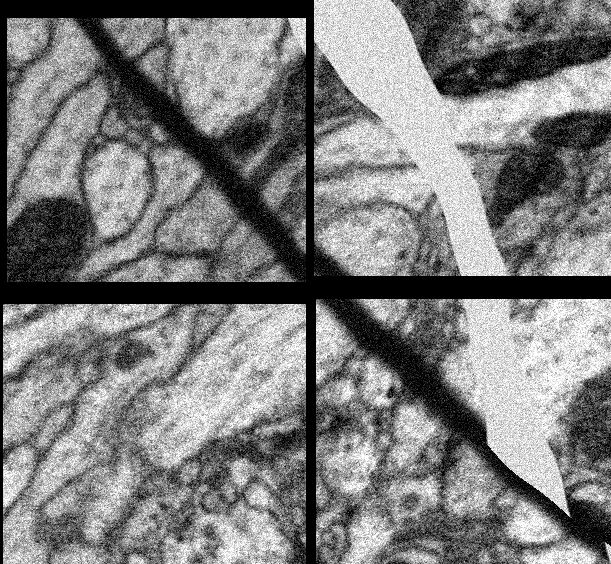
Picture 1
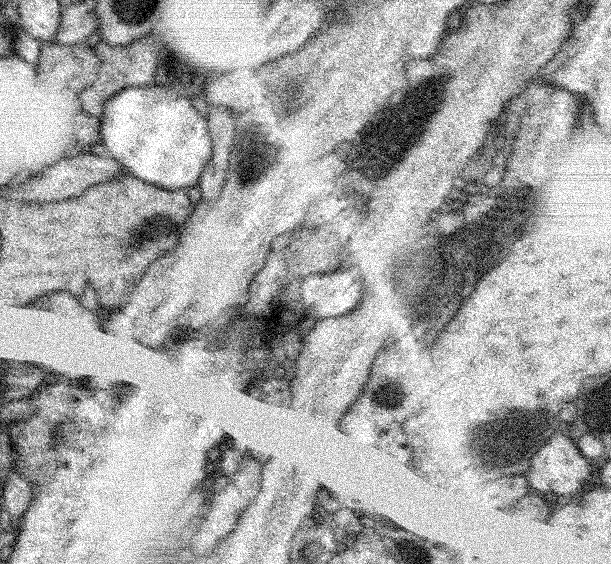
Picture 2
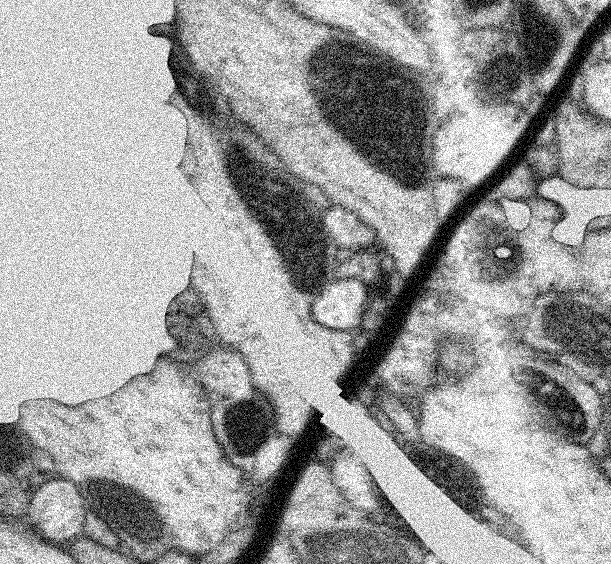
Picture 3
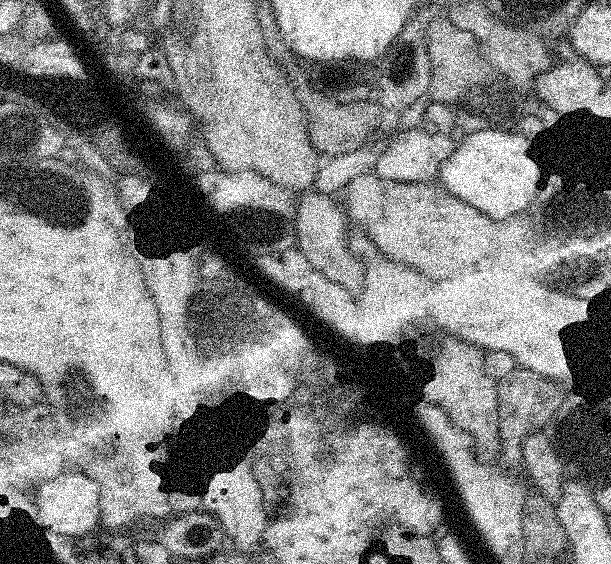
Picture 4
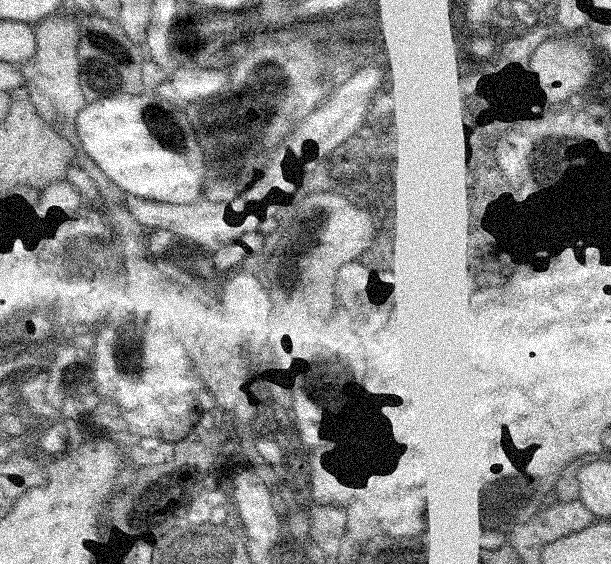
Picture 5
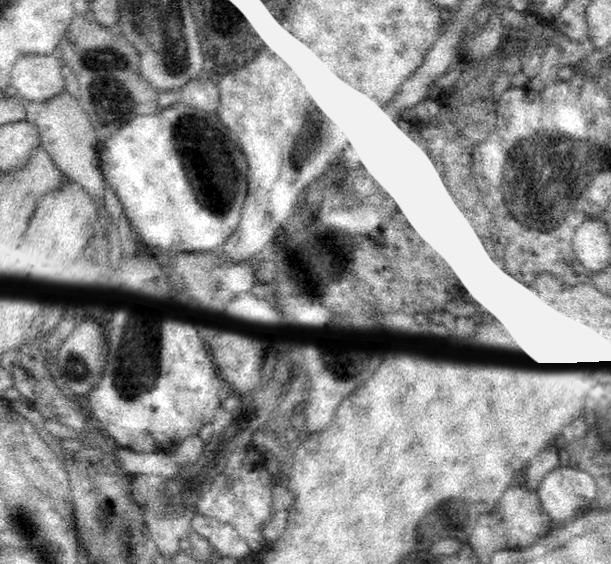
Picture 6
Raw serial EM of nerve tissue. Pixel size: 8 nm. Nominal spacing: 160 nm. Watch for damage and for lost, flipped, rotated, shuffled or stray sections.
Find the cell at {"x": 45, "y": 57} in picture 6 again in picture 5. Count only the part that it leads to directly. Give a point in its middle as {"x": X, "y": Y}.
{"x": 15, "y": 42}

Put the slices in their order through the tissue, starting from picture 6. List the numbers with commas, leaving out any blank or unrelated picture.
6, 5, 3, 2, 4, 1

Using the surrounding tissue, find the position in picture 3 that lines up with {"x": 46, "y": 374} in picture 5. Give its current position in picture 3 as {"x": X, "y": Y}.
{"x": 553, "y": 366}

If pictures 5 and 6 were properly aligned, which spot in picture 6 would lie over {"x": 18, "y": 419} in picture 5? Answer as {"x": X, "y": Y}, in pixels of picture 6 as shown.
{"x": 19, "y": 424}

